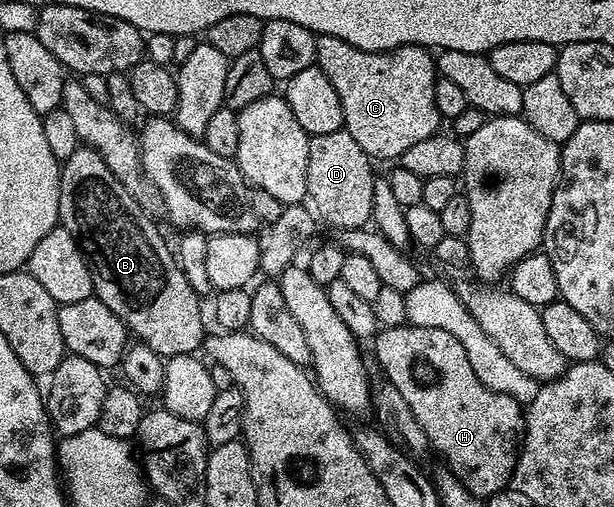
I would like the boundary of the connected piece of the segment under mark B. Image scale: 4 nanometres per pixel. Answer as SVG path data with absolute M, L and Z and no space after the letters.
M79 147L66 159L60 162L61 182L59 183L59 221L67 231L71 231L75 235L80 235L81 250L85 253L85 260L88 261L90 269L93 271L93 291L97 300L107 303L107 307L111 307L111 311L115 311L115 315L119 315L119 319L123 319L123 323L129 329L130 334L140 344L151 347L151 351L155 351L160 357L170 358L179 355L187 355L188 353L196 354L202 348L203 342L207 336L207 328L205 329L205 321L201 318L201 301L202 298L191 287L191 283L187 283L187 279L183 275L183 271L177 265L177 259L174 250L165 242L165 237L161 234L161 229L145 214L145 209L139 202L133 198L134 190L130 186L125 185L112 174L112 171L104 162L104 157L95 149L88 147Z

